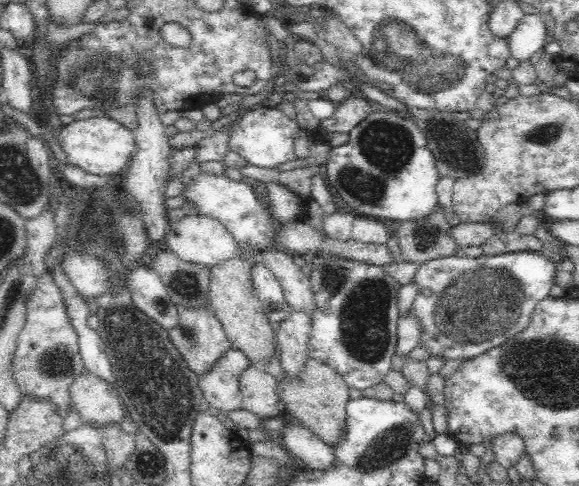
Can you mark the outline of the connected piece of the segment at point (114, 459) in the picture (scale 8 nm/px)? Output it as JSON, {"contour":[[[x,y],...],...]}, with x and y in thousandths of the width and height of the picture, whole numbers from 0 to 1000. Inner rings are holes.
{"contour":[[[180,870],[180,874],[162,874],[173,889],[178,903],[178,918],[188,942],[192,961],[202,963],[216,959],[221,940],[231,928],[231,901],[211,885],[206,870]]]}

